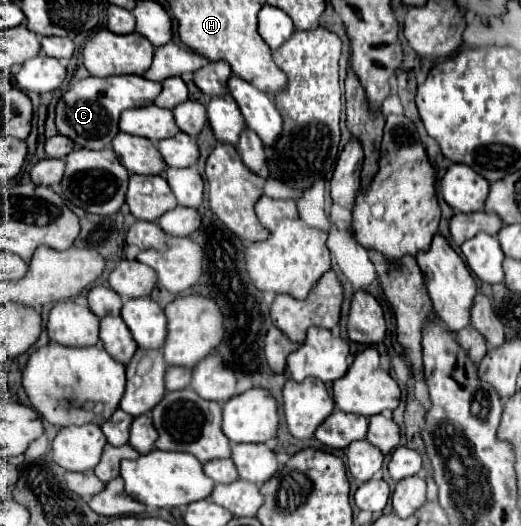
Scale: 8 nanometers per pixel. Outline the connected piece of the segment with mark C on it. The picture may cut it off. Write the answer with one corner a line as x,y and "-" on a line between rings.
107,76
107,78
83,78
75,82
57,102
55,106
55,124
57,132
71,138
75,144
89,148
89,150
103,150
105,146
111,146
111,140
119,132
119,116
127,108
137,106
149,106
153,104
153,98
161,92
161,84
149,82
143,76

